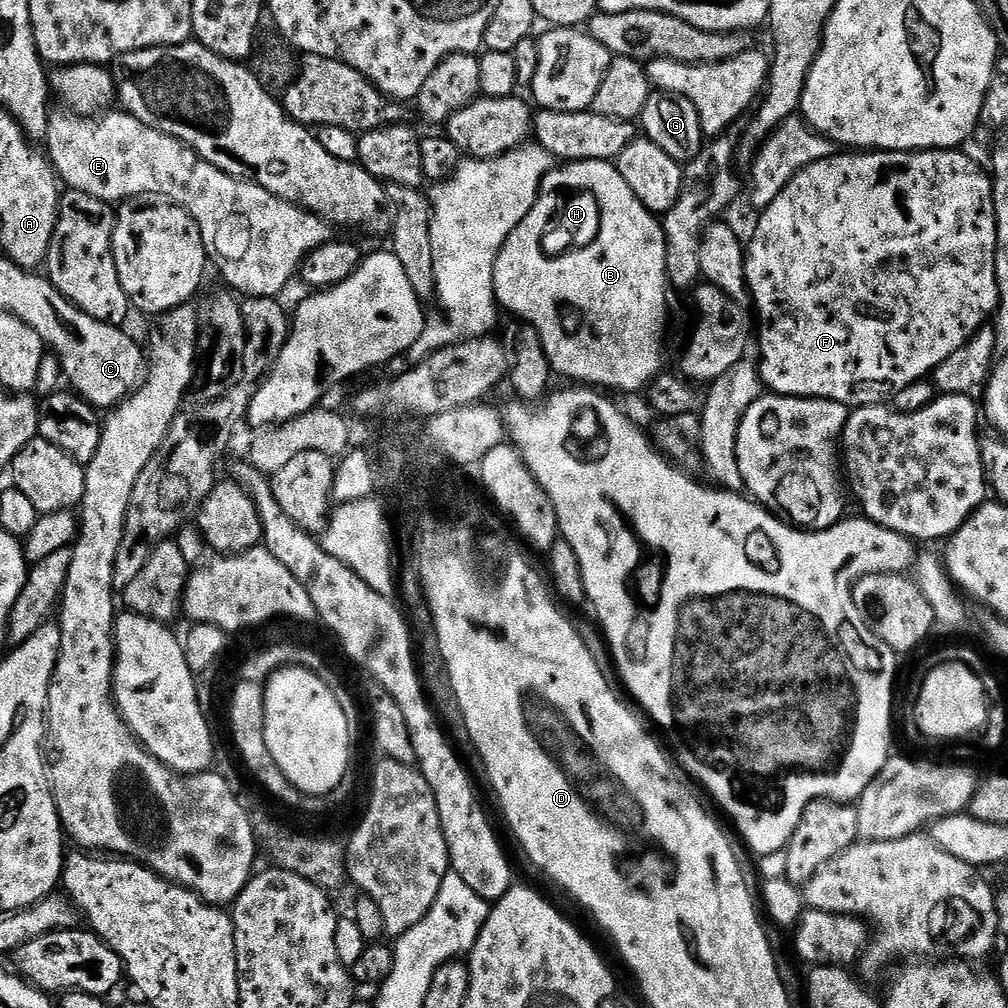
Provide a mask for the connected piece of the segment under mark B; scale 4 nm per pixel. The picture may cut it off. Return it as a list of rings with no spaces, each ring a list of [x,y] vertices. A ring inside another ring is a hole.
[[[578,160],[575,162],[564,162],[559,166],[553,167],[552,171],[540,183],[540,192],[536,196],[536,201],[530,210],[530,214],[526,214],[526,218],[522,218],[522,222],[518,222],[518,226],[512,231],[510,238],[506,238],[506,242],[500,248],[500,253],[494,266],[494,288],[496,290],[496,299],[501,309],[508,311],[509,308],[514,315],[521,316],[524,319],[523,323],[527,327],[532,328],[540,335],[540,344],[544,347],[548,365],[550,365],[557,377],[565,376],[568,382],[575,382],[580,386],[595,386],[600,390],[613,388],[616,392],[643,393],[648,385],[651,384],[652,379],[659,376],[665,367],[663,340],[664,327],[668,324],[668,292],[670,293],[670,285],[668,283],[668,275],[666,274],[664,225],[658,219],[657,213],[651,212],[646,206],[642,206],[642,202],[636,197],[634,190],[630,190],[630,186],[626,186],[626,178],[622,178],[622,174],[617,170],[615,163],[607,160]],[[566,186],[591,189],[592,192],[599,194],[601,203],[604,204],[604,233],[601,235],[598,243],[592,244],[592,248],[588,248],[588,252],[580,252],[580,256],[568,256],[568,260],[544,260],[544,256],[540,256],[540,231],[543,229],[547,207],[550,203],[555,203],[554,194],[565,189]]]

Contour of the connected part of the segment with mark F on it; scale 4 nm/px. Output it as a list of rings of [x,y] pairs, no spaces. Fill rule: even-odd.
[[[868,150],[868,151],[865,151],[865,152],[864,152],[864,153],[863,153],[863,154],[837,154],[837,155],[835,155],[835,156],[832,156],[832,157],[830,157],[830,158],[829,158],[829,159],[828,159],[828,160],[822,160],[822,161],[816,161],[816,162],[814,162],[814,163],[813,163],[813,164],[812,164],[812,165],[808,165],[808,166],[806,166],[806,167],[805,167],[805,168],[804,168],[804,169],[803,169],[803,170],[802,170],[802,171],[800,171],[800,172],[799,172],[799,173],[797,173],[797,175],[796,175],[796,176],[795,176],[795,177],[794,177],[794,178],[793,178],[793,180],[792,180],[792,181],[790,181],[790,182],[789,182],[789,184],[788,184],[788,185],[786,185],[786,186],[785,186],[785,188],[784,188],[784,189],[783,189],[783,190],[782,190],[782,192],[781,192],[781,193],[780,193],[780,194],[778,194],[778,198],[775,198],[775,199],[774,199],[774,202],[772,202],[772,203],[770,203],[770,206],[769,206],[769,207],[768,207],[768,208],[767,208],[767,209],[765,209],[765,210],[764,210],[764,211],[761,211],[761,212],[760,212],[760,213],[759,213],[759,216],[758,216],[758,218],[760,218],[760,221],[758,221],[758,222],[757,222],[757,224],[756,224],[756,229],[754,229],[754,230],[753,230],[753,232],[752,232],[752,241],[751,241],[751,240],[750,240],[750,239],[749,239],[749,240],[748,240],[748,241],[747,241],[747,244],[746,244],[746,251],[745,251],[745,253],[744,253],[744,257],[745,257],[745,258],[746,258],[746,282],[747,282],[747,283],[748,283],[748,290],[749,290],[749,293],[750,293],[750,300],[751,300],[751,303],[753,303],[753,302],[754,302],[754,303],[756,303],[756,312],[757,312],[757,313],[756,313],[756,312],[755,312],[755,315],[756,315],[756,316],[757,316],[757,317],[758,317],[758,320],[759,320],[759,316],[758,316],[758,315],[760,315],[760,320],[761,320],[761,322],[762,322],[762,323],[764,323],[764,325],[762,325],[762,326],[761,326],[761,328],[760,328],[760,325],[759,325],[759,328],[758,328],[758,344],[759,344],[759,340],[760,340],[760,360],[759,360],[759,359],[758,359],[758,367],[759,367],[759,369],[760,369],[760,379],[761,379],[761,381],[762,381],[762,384],[763,384],[763,387],[764,387],[764,388],[765,388],[765,389],[768,389],[768,390],[771,390],[771,391],[772,391],[772,392],[773,392],[773,393],[775,393],[775,395],[777,395],[777,396],[799,396],[799,397],[801,397],[801,398],[815,398],[815,399],[818,399],[818,400],[833,400],[833,401],[834,401],[834,402],[838,402],[838,403],[839,403],[839,404],[847,404],[847,405],[849,405],[849,406],[863,406],[863,405],[866,405],[866,404],[884,404],[884,403],[885,403],[885,402],[888,402],[888,401],[891,401],[891,399],[892,399],[892,397],[893,397],[893,396],[896,396],[896,395],[897,395],[897,394],[898,394],[898,390],[906,390],[906,386],[910,386],[910,385],[911,385],[911,384],[913,384],[913,383],[914,383],[914,382],[915,382],[915,381],[916,381],[916,380],[922,380],[922,379],[925,379],[925,377],[927,377],[927,376],[928,376],[928,375],[929,375],[929,374],[931,374],[931,373],[933,373],[933,372],[935,372],[935,371],[936,371],[936,369],[937,369],[937,368],[939,368],[939,367],[940,367],[940,364],[941,364],[941,363],[942,363],[942,362],[946,362],[946,358],[950,358],[950,354],[954,354],[954,350],[958,350],[958,349],[959,349],[959,348],[960,348],[960,347],[961,347],[961,346],[962,346],[962,345],[964,345],[964,344],[965,344],[965,342],[966,342],[966,341],[968,341],[968,340],[969,340],[969,338],[971,338],[971,336],[973,336],[973,334],[974,334],[974,333],[975,333],[975,332],[977,332],[977,330],[978,330],[978,329],[979,329],[979,328],[982,328],[982,327],[985,327],[985,325],[987,325],[987,324],[988,324],[988,323],[989,323],[989,320],[990,320],[990,317],[991,317],[991,316],[992,316],[992,315],[993,315],[993,313],[995,313],[995,310],[996,310],[996,307],[997,307],[997,306],[999,306],[999,305],[1000,305],[1000,295],[999,295],[999,294],[998,294],[998,282],[997,282],[997,281],[996,281],[996,279],[995,279],[995,278],[994,278],[994,246],[995,246],[995,245],[996,245],[996,223],[995,223],[995,222],[994,222],[994,194],[993,194],[993,193],[992,193],[992,178],[991,178],[991,175],[989,175],[989,173],[988,173],[988,172],[987,172],[987,171],[985,171],[985,169],[984,169],[984,172],[983,172],[983,170],[982,170],[982,169],[980,169],[980,168],[979,168],[979,166],[978,166],[978,165],[976,165],[976,164],[975,164],[975,162],[974,162],[974,161],[972,161],[972,160],[971,160],[971,158],[970,158],[970,157],[968,157],[968,156],[963,156],[963,154],[962,154],[962,153],[963,153],[963,151],[960,151],[960,150],[921,150],[921,151],[919,151],[919,152],[885,152],[885,151],[883,151],[883,150]]]

